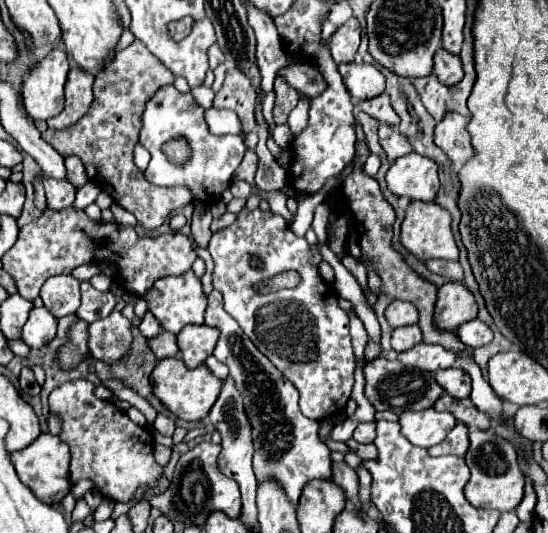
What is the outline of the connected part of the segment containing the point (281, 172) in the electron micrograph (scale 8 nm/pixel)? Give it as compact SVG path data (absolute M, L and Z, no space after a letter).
M260 106L256 110L256 120L258 120L258 146L256 146L256 154L260 158L258 162L258 172L256 172L256 186L260 190L280 190L288 178L286 178L286 170L274 160L274 156L270 154L270 150L266 148L266 124L260 112Z

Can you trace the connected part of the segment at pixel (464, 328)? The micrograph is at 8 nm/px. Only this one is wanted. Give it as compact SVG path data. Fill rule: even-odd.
M476 318L476 320L470 320L458 328L458 338L466 346L480 348L480 346L486 346L492 342L492 330Z

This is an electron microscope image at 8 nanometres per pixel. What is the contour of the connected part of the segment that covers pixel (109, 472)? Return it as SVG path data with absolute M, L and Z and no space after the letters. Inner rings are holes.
M88 380L64 382L62 386L52 390L50 408L62 418L62 434L60 438L70 446L72 462L70 462L70 480L78 482L82 478L92 478L100 492L114 496L118 502L128 502L138 488L146 488L148 492L158 484L162 476L162 466L154 460L154 440L146 428L134 424L122 410L118 410L112 402L100 400L94 396L94 384Z

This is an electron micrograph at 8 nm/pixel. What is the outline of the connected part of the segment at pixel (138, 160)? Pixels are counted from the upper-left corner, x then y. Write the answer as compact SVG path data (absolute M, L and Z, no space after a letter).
M137 143L134 148L134 162L138 169L144 172L149 161L150 153L140 143Z

